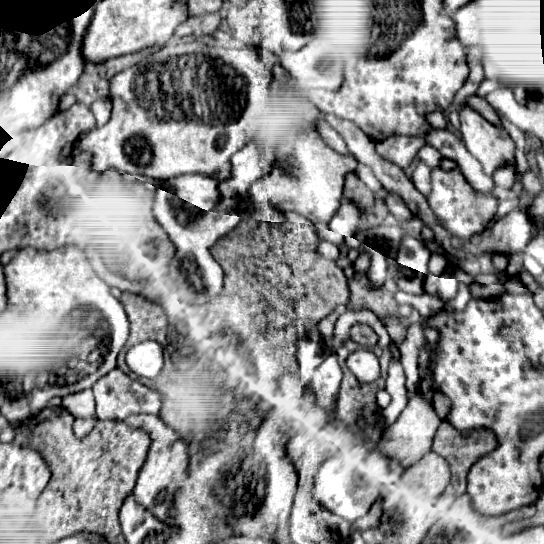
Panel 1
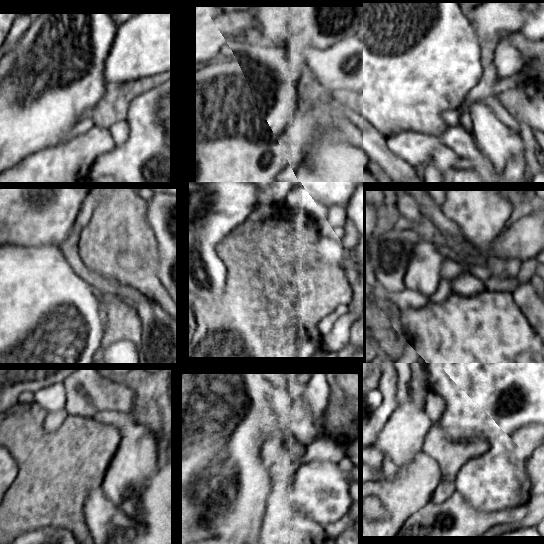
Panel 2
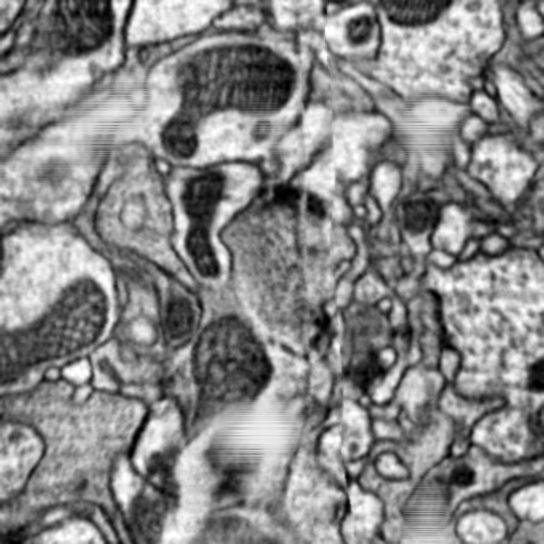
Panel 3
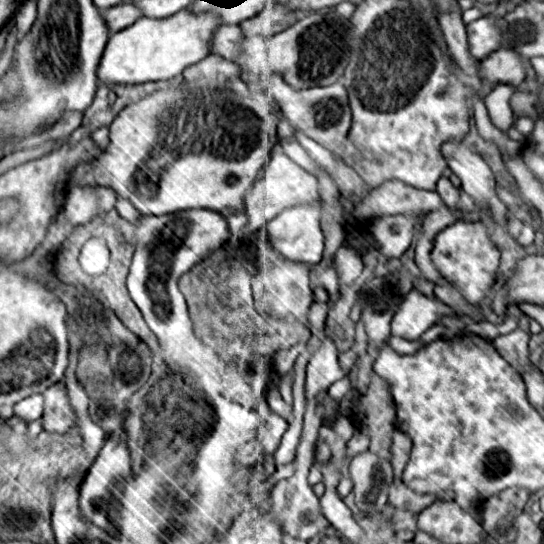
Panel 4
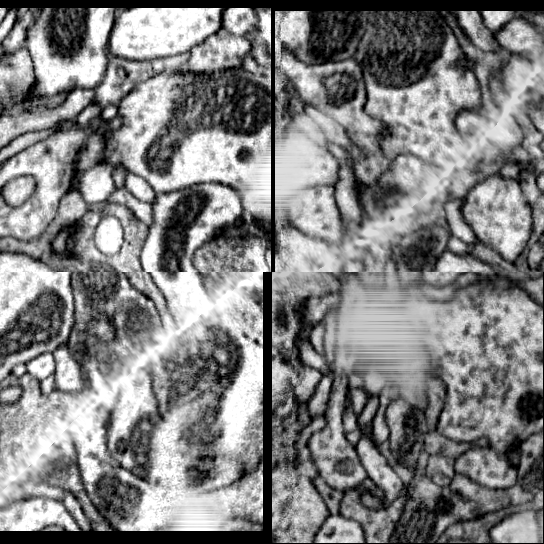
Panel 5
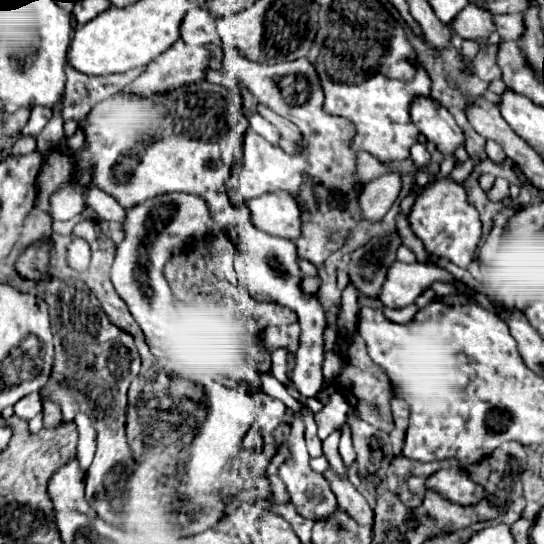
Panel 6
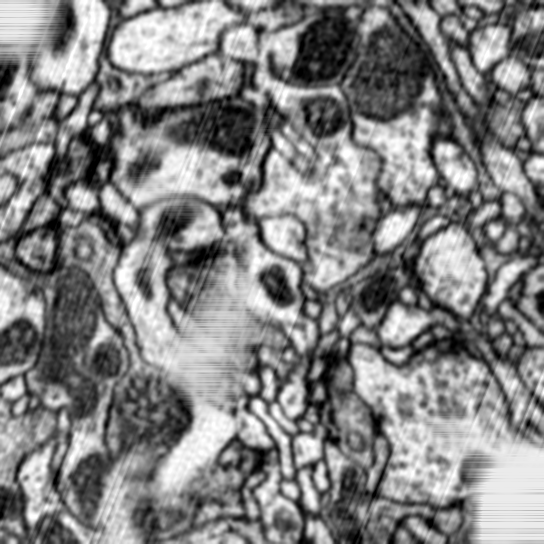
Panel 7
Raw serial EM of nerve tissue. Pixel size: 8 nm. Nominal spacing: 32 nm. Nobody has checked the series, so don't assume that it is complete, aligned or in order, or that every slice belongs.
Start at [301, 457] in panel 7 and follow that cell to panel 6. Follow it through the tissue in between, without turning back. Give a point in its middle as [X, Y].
[333, 416]

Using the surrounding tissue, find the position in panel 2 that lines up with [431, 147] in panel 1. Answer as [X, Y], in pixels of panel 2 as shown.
[442, 145]

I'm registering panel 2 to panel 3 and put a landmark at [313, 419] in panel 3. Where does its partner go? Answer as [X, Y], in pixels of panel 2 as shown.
[292, 453]

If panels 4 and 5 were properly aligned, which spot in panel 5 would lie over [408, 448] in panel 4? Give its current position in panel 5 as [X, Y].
[442, 394]

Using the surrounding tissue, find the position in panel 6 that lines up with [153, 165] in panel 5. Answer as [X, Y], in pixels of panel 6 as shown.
[116, 180]

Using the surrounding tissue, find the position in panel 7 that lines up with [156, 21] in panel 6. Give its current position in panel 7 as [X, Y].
[194, 28]

